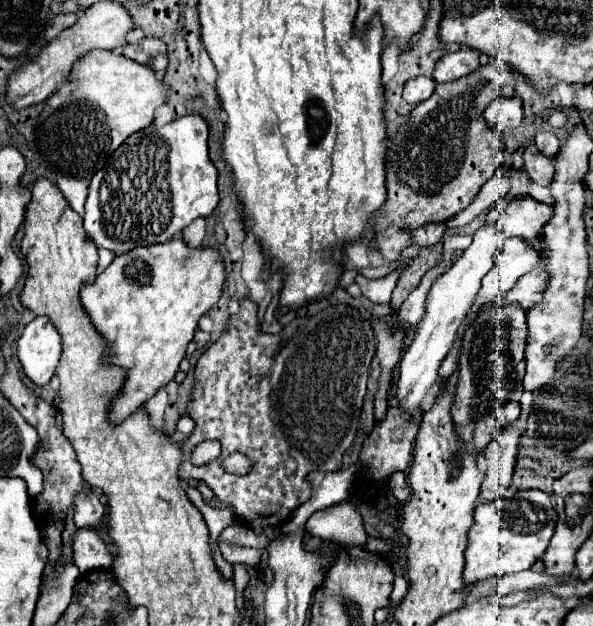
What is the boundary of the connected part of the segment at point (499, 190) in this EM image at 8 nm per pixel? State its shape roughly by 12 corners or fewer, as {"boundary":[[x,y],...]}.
{"boundary":[[503,173],[491,177],[473,203],[449,219],[449,227],[471,223],[509,193]]}

